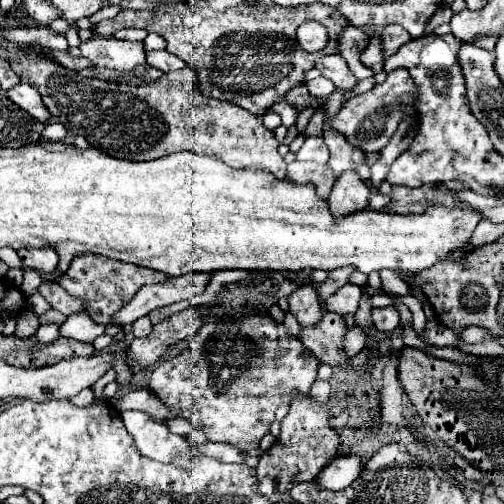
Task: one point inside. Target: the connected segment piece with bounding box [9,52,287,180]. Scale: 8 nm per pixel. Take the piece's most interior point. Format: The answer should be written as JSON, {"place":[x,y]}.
{"place":[138,123]}

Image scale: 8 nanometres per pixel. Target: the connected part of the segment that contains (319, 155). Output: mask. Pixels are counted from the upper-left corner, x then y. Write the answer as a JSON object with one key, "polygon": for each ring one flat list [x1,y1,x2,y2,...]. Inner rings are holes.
{"polygon":[[311,136,305,140,301,150,297,152,297,160,315,160,315,162,327,162,329,160,329,148,323,142,323,138]]}

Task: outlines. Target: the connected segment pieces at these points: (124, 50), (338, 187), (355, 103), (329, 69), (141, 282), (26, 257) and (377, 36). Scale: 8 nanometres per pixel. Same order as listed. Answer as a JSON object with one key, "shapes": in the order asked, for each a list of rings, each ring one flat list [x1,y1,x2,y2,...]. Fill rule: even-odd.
{"shapes":[[[91,38,83,42,81,56,91,60,95,66,115,68,115,70,131,70,139,64,145,64,145,48,143,42,127,42,109,38]],[[349,170,341,174,329,194,329,208,333,214,349,214,357,210,365,210,369,206,371,190,359,178,357,172]],[[399,68,393,70,385,82,377,84,375,88,371,88,365,94,353,96,347,100,347,104,341,108,341,112,337,114,337,118,333,120,333,128,341,134,345,134,349,138,349,142,365,152,379,152,391,138,391,134,397,130,399,122,405,116,403,106,405,104,415,104,419,98,419,88,413,82,409,70]],[[321,54,315,60,315,68,325,78,329,78,335,84,335,88,341,88,345,92,351,92,357,84,357,78,351,74,347,62,339,54]],[[81,254,81,258,75,258,69,266,69,270,63,274,63,278,59,280,59,284,73,296,81,296,89,302,87,314,97,322,97,324,109,324,111,316,125,306,135,292,145,286,145,284,157,284,167,280,167,274,161,274,157,270,151,268,141,268,137,264,129,264,129,262,121,262,121,260,111,260,105,256,97,256,97,254]],[[23,248,23,250,17,250,17,254,27,268,33,268,39,272,53,272,59,262,55,250,45,250,45,248]],[[375,30,369,34,367,38,367,50,361,54,361,64,371,68,373,74,379,74,383,70,383,62,385,62,385,56,383,56,383,40,381,40,381,32]]]}

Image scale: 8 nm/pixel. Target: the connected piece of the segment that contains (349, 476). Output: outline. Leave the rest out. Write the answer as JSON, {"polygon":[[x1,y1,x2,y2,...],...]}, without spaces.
{"polygon":[[357,456,349,458,335,458,315,476,315,486,319,490,341,490,347,488,363,470,363,460]]}

